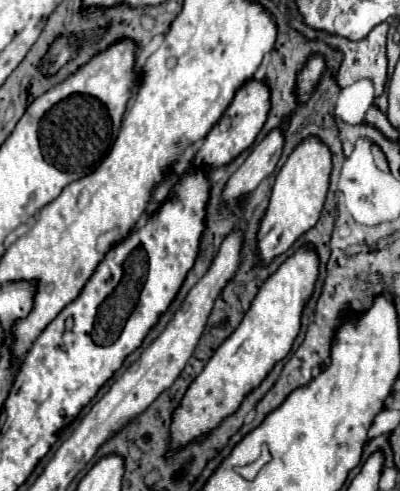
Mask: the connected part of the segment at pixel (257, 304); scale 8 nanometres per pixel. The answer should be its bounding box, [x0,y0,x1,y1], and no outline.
[171,242,319,448]

